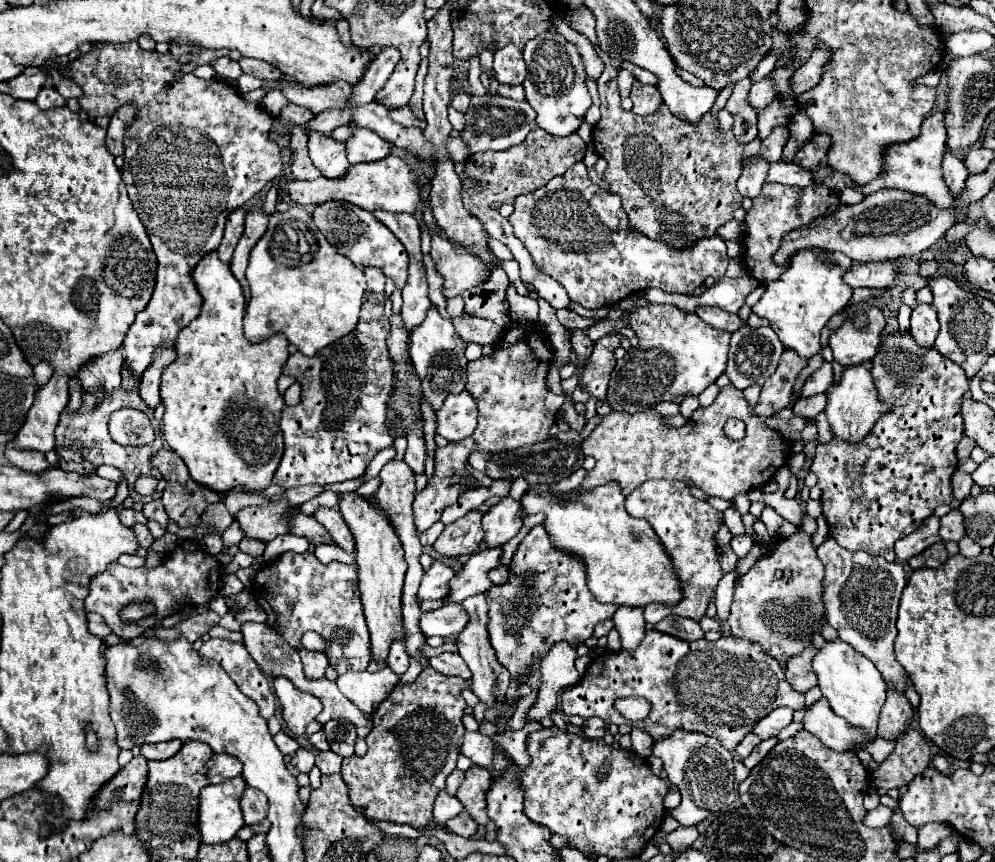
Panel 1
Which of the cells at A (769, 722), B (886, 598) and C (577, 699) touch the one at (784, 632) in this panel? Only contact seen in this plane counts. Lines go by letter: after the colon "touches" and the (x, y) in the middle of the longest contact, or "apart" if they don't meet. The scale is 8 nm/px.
A: apart
B: touches (821, 583)
C: touches (759, 645)

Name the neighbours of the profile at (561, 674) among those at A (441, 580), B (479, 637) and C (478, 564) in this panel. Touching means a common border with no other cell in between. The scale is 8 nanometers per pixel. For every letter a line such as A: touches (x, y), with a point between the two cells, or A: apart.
A: apart
B: apart
C: apart

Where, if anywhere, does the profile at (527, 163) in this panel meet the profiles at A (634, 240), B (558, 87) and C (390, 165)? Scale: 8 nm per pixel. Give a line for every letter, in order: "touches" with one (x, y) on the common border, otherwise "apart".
A: touches (554, 177)
B: touches (554, 135)
C: apart

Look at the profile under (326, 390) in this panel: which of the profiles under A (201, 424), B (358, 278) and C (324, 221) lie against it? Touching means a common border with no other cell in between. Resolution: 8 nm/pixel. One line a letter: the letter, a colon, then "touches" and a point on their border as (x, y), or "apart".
A: touches (283, 443)
B: touches (350, 331)
C: touches (377, 267)

